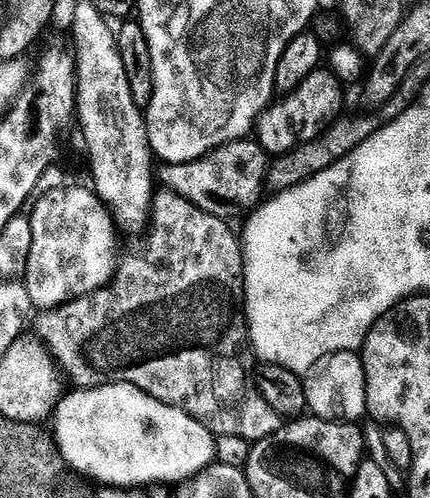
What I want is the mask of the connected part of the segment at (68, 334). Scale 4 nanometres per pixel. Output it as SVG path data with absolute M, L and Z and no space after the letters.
M161 189L154 192L149 210L149 226L147 240L143 248L136 255L128 259L121 258L114 268L113 278L106 286L98 287L93 292L72 298L70 301L60 304L59 307L43 309L38 312L39 320L35 323L35 331L41 340L43 347L50 352L51 357L57 364L58 370L63 371L75 382L74 386L79 389L89 387L104 387L107 383L128 383L161 401L170 407L176 407L182 411L188 411L197 421L201 421L216 436L228 435L229 437L245 437L252 445L259 440L277 433L281 426L281 420L273 409L269 409L269 401L261 397L261 393L255 387L255 377L252 368L247 368L243 360L243 350L249 347L249 332L247 329L247 312L243 298L243 244L237 231L234 231L228 220L213 213L207 213L205 209L191 204L185 197L179 196L172 189Z

